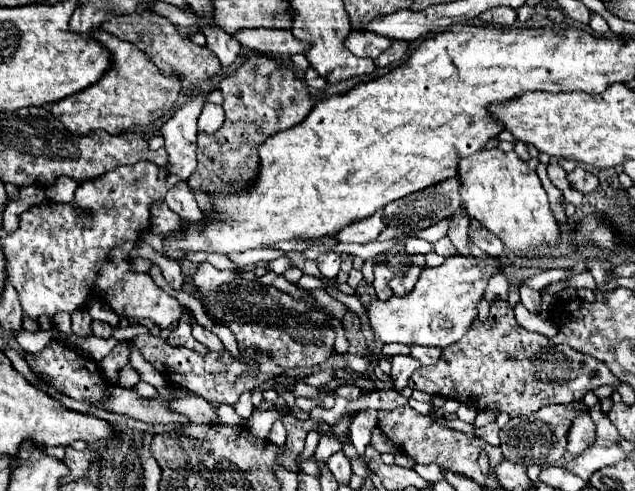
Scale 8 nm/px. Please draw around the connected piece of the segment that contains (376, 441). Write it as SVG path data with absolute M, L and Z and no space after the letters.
M377 427L371 433L371 443L369 445L375 447L379 453L389 453L389 441L387 441L387 437L383 437L381 429L377 429Z

